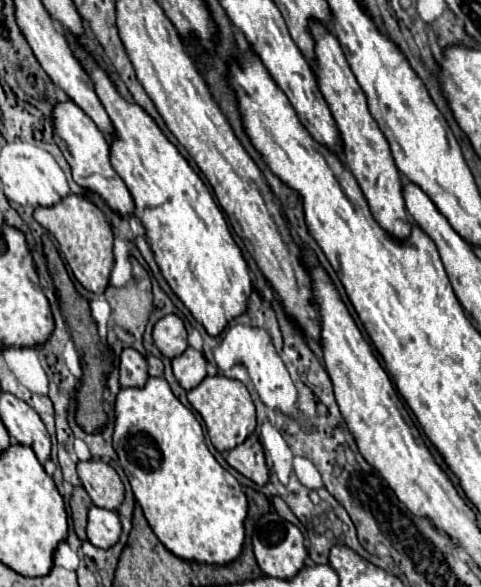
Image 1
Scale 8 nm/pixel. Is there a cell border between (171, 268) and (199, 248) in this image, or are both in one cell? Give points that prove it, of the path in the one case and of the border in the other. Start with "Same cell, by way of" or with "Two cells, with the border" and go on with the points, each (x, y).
Same cell, by way of (184, 257)

